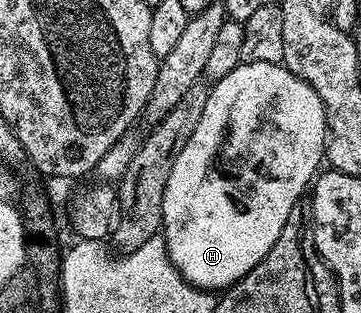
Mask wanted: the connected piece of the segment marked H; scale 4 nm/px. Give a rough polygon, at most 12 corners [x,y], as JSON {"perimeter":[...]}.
{"perimeter":[[288,65],[212,83],[160,229],[224,291],[279,240],[326,154]]}

